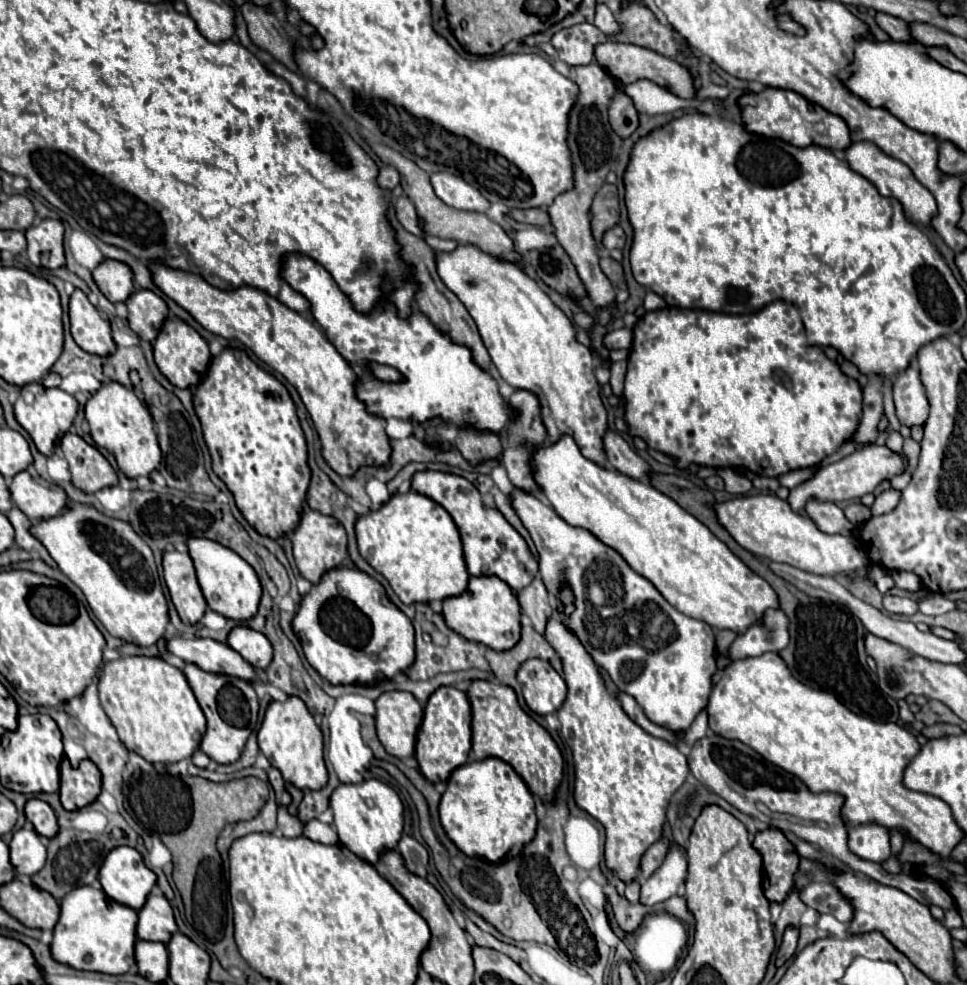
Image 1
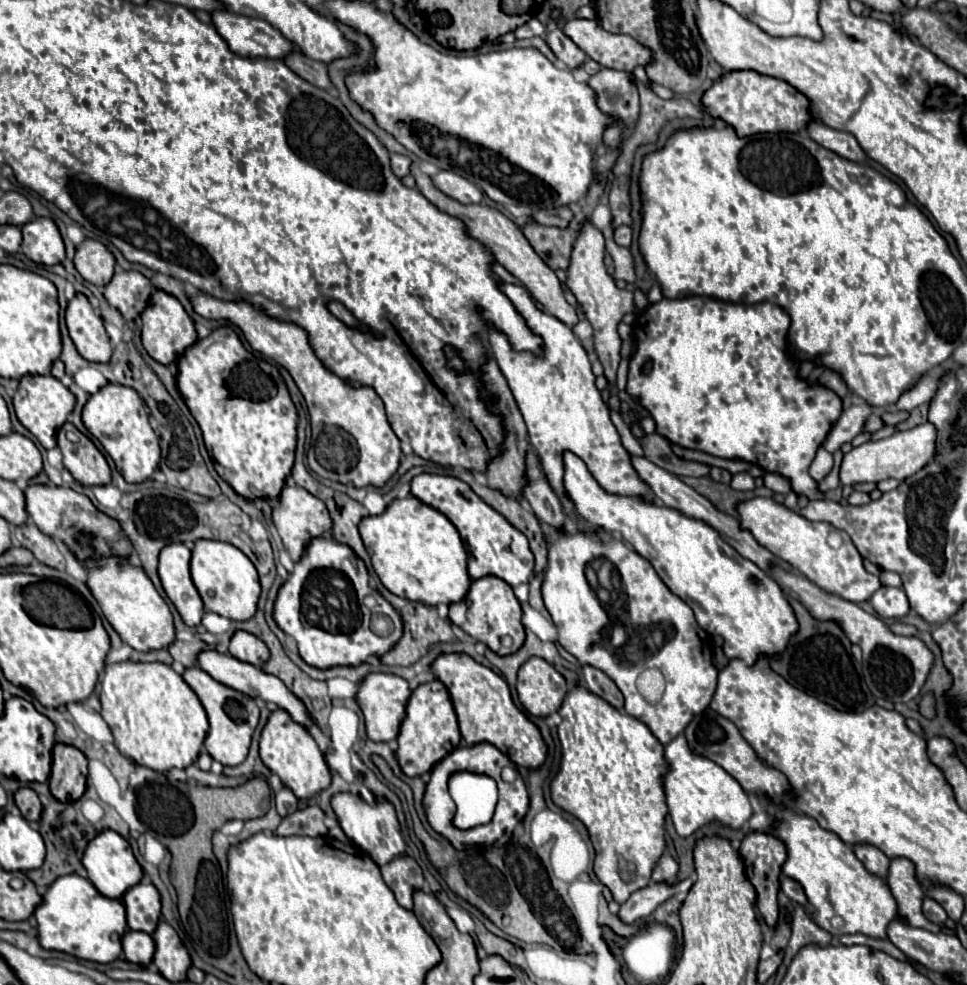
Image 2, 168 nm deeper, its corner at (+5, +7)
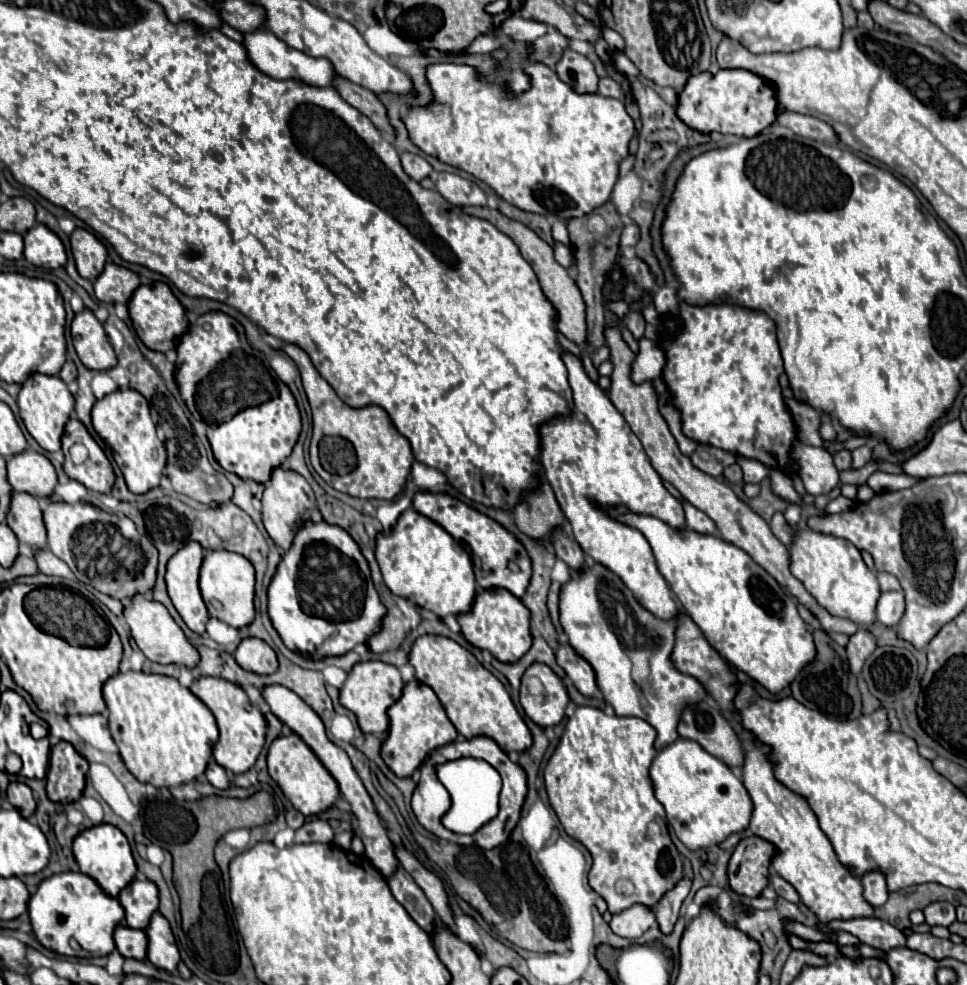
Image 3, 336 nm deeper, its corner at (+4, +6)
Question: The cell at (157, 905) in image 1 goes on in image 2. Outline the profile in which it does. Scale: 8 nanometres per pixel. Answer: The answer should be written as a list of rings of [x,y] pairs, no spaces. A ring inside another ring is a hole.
[[[138,883],[124,893],[122,901],[126,907],[128,927],[132,931],[154,933],[154,927],[160,921],[160,909],[162,909],[156,887],[152,883]]]

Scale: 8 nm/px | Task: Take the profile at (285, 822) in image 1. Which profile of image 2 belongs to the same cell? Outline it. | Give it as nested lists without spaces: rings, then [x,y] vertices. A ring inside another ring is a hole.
[[[306,807],[290,813],[284,817],[276,829],[278,835],[308,835],[308,837],[318,837],[326,835],[328,829],[324,825],[324,813],[318,807]]]

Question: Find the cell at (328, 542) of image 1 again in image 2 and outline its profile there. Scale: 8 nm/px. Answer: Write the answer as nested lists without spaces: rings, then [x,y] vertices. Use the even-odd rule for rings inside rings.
[[[288,485],[282,489],[280,499],[274,503],[272,519],[274,519],[274,525],[280,533],[282,543],[286,547],[288,555],[292,557],[292,561],[300,561],[302,555],[306,553],[306,547],[310,545],[310,541],[316,537],[322,537],[332,527],[330,513],[326,511],[326,505],[320,499],[316,499],[302,487],[288,487]]]

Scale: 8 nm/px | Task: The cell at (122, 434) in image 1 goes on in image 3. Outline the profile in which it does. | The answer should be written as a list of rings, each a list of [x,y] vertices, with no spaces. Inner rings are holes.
[[[117,390],[97,400],[91,416],[95,432],[113,448],[113,458],[125,476],[127,488],[133,494],[145,494],[157,488],[167,464],[167,452],[163,442],[159,442],[147,400],[135,390]]]

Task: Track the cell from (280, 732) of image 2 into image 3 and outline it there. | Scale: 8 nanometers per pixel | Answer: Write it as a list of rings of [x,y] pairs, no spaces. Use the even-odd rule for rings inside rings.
[[[281,736],[277,738],[267,754],[267,766],[269,766],[269,776],[279,784],[287,800],[303,814],[303,816],[315,816],[325,810],[329,810],[339,798],[339,786],[335,778],[325,770],[325,766],[319,762],[319,758],[313,754],[313,750],[297,736]]]

